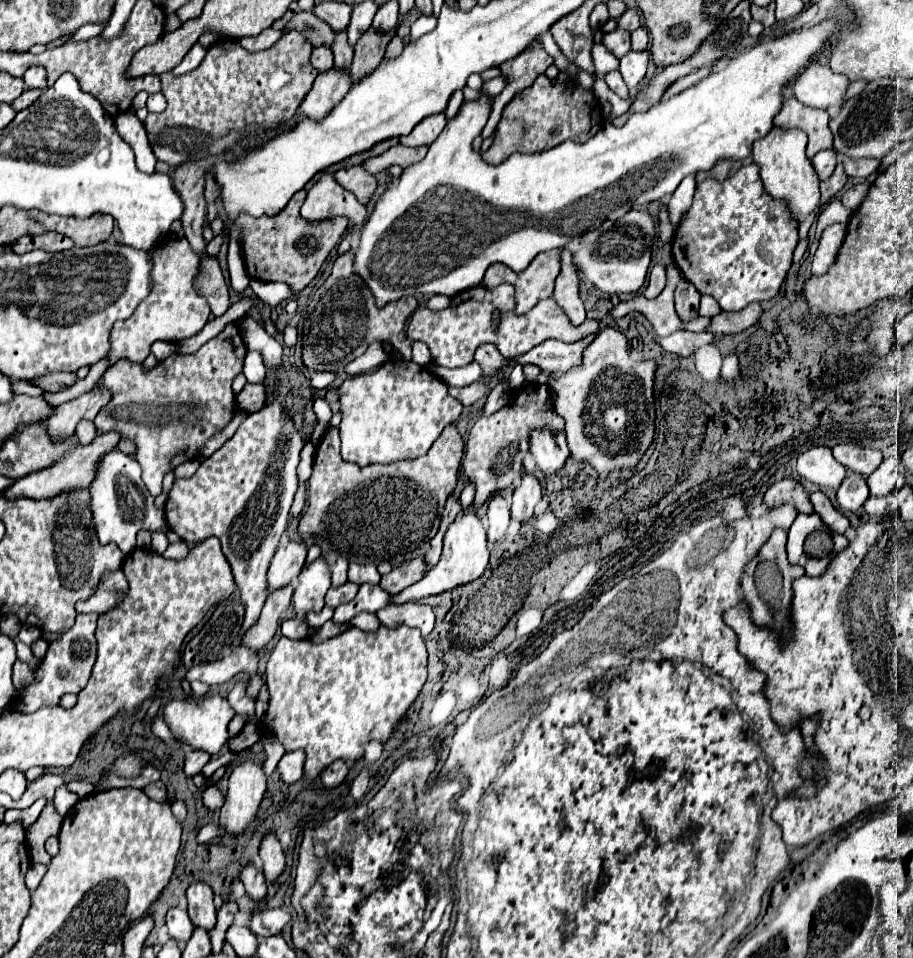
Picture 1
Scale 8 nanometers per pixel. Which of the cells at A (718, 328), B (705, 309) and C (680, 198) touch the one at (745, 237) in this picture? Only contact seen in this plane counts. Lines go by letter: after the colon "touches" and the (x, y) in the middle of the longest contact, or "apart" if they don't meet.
A: touches (741, 309)
B: touches (713, 299)
C: touches (688, 207)

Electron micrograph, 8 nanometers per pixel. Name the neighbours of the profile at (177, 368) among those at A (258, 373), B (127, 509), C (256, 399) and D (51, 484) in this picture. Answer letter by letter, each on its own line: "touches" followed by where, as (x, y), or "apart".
A: touches (244, 360)
B: touches (142, 479)
C: touches (232, 404)
D: touches (111, 429)

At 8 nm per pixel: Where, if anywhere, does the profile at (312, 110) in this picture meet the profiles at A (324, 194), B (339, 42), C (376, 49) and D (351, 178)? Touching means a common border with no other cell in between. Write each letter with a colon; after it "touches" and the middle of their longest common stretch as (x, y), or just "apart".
A: apart
B: touches (342, 67)
C: touches (350, 75)
D: apart

